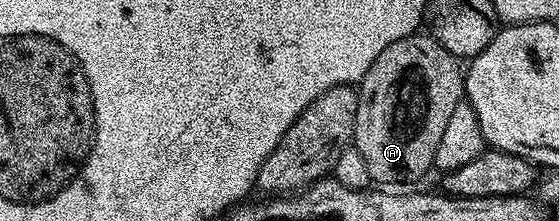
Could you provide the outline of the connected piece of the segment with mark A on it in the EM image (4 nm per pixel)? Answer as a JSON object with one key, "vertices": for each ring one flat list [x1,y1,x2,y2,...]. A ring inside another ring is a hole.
{"vertices":[[420,36,390,43,390,47,374,59,370,71,366,71,364,80,358,85,356,122,352,128,354,146,365,160,371,180,380,187,408,187,411,181,420,181,428,172,433,172,438,143,442,143,446,123,450,123,454,107,461,105,466,97,461,62,443,49,435,37]]}

